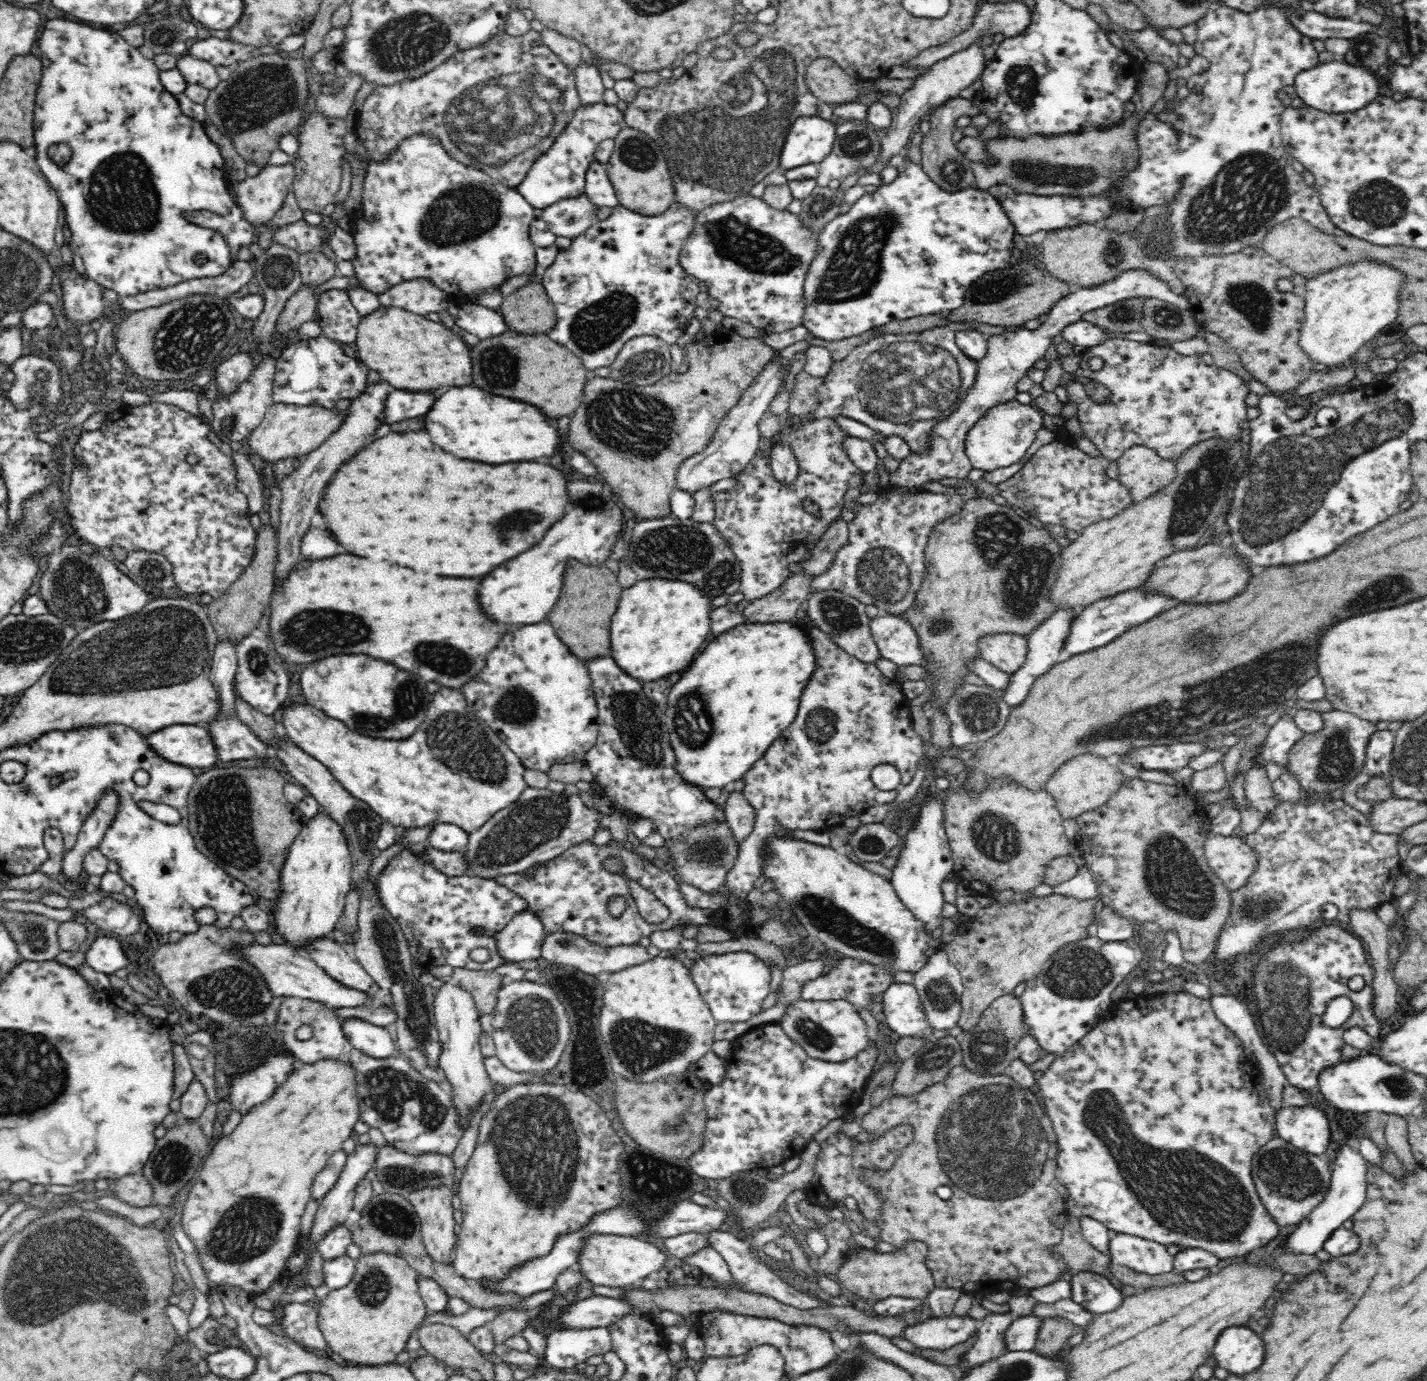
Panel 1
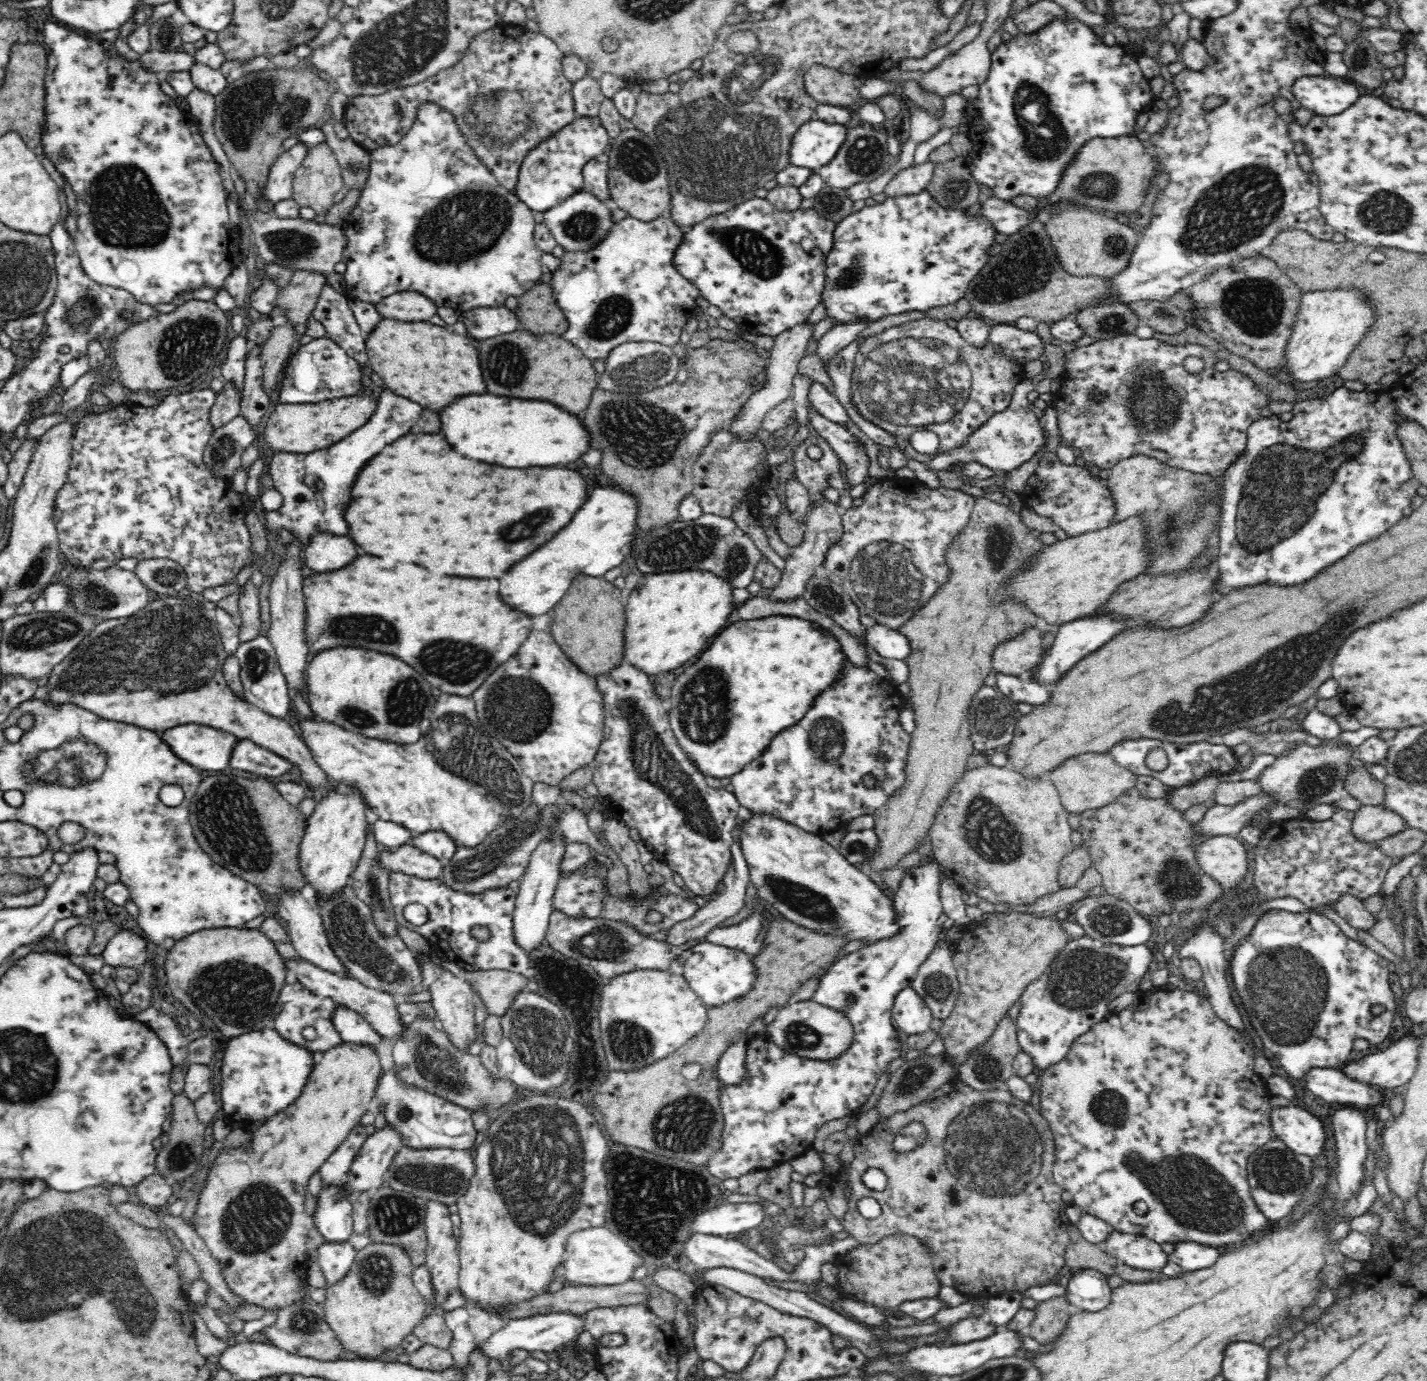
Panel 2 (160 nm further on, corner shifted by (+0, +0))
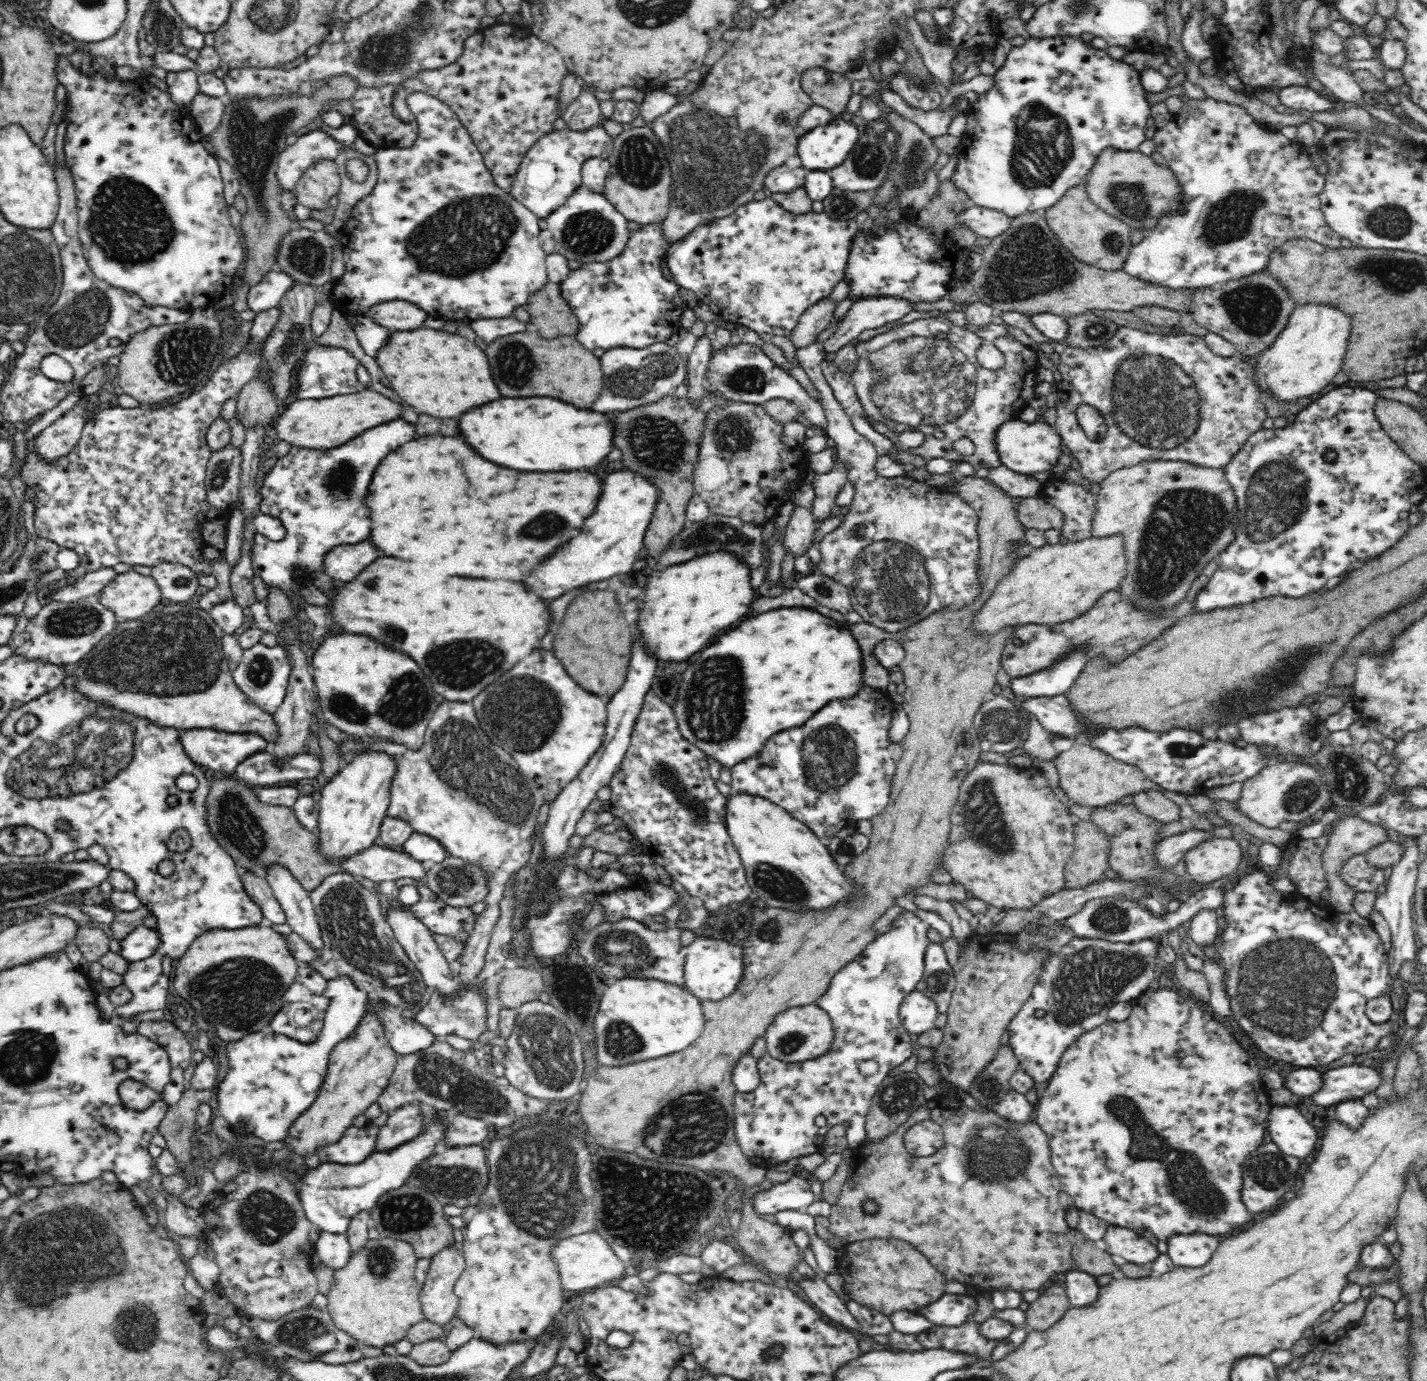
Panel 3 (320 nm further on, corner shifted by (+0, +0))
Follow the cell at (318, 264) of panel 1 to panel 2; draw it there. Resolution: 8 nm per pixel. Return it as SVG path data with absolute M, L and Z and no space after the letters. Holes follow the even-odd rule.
M296 271L277 296L276 307L280 308L286 323L292 325L296 346L300 338L305 335L308 320L326 282L324 275Z

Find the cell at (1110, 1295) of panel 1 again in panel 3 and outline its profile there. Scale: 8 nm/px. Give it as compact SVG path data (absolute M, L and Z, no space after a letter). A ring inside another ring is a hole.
M1073 1268L1065 1276L1065 1291L1072 1307L1090 1306L1096 1302L1099 1286L1094 1275Z

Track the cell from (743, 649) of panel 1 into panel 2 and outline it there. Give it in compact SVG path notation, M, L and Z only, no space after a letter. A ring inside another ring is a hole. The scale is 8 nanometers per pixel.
M770 615L754 620L746 620L746 622L734 622L730 628L722 630L722 632L718 634L718 638L714 638L714 642L702 652L702 656L698 658L698 662L692 664L690 668L686 668L686 670L678 676L678 680L674 682L674 686L672 686L672 696L670 696L672 706L668 711L671 729L678 739L679 745L686 751L688 758L706 777L716 777L720 779L725 776L731 777L733 774L742 770L743 766L750 764L755 758L758 758L770 744L770 740L772 740L778 732L782 732L782 730L794 726L796 722L800 722L800 720L804 718L804 714L808 712L808 708L812 706L814 698L816 698L818 694L822 694L826 688L830 688L832 682L834 682L838 676L842 678L841 674L847 662L848 658L846 654L843 653L842 645L839 644L838 639L825 628L822 628L822 626L804 618L800 620L800 618L792 618L792 616ZM710 710L722 712L722 720L716 718L716 716L712 716Z

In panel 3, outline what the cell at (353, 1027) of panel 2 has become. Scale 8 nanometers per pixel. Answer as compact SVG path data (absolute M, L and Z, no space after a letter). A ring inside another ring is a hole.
M345 974L327 981L323 993L329 1000L321 1032L313 1043L302 1044L282 1034L254 1032L225 1045L229 1070L216 1088L217 1110L238 1135L254 1135L264 1142L285 1140L293 1122L316 1100L327 1077L333 1048L358 1029L371 997Z

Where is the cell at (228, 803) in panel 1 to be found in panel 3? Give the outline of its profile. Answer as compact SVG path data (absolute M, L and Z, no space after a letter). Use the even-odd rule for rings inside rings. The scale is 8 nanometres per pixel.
M236 778L216 779L210 783L210 792L206 799L207 821L210 832L224 847L224 850L230 854L240 871L244 869L252 871L256 866L266 869L268 864L277 862L290 870L306 891L316 890L324 879L343 871L343 868L338 863L333 862L333 860L327 857L322 857L318 835L306 830L297 821L296 815L294 815L291 807L270 805L256 799L254 797L253 787L248 786L248 784Z

